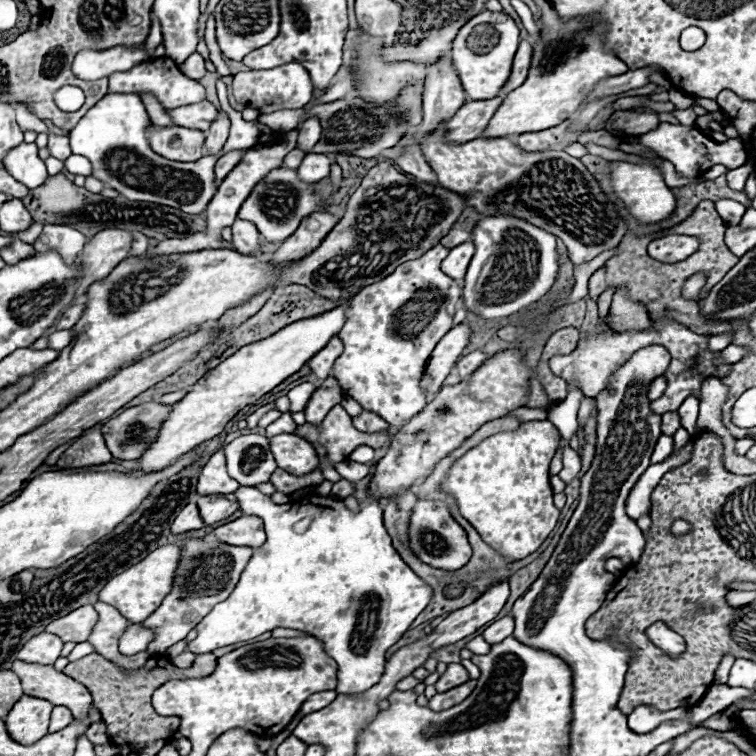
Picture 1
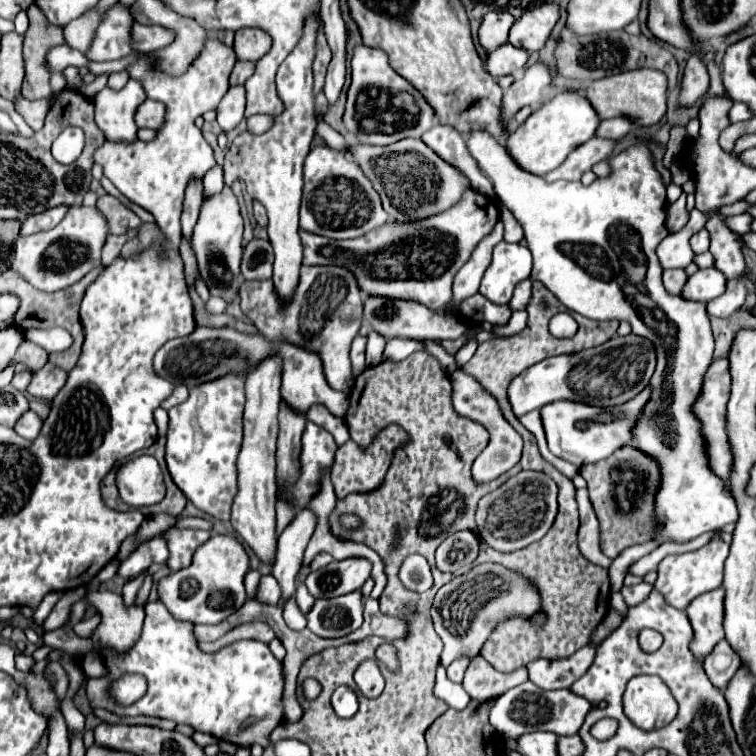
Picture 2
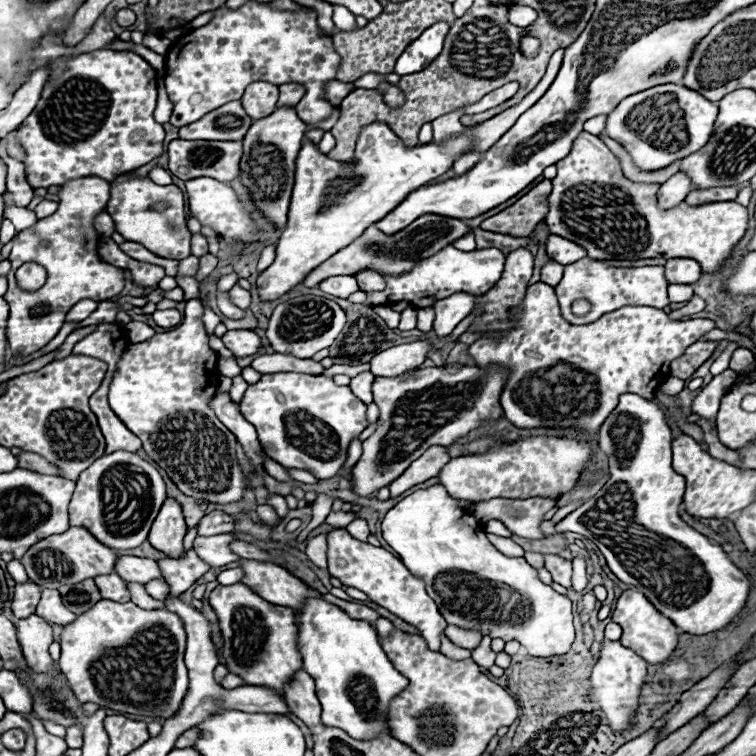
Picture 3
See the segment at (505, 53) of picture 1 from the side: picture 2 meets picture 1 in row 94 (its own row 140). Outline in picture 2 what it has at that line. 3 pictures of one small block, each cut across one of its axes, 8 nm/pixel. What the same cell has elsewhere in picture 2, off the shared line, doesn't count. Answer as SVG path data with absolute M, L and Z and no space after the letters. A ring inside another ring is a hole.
M472 132L470 134L470 140L468 140L468 150L470 154L476 158L480 170L492 180L494 184L494 192L498 196L498 200L502 202L504 208L508 208L514 218L522 224L524 228L524 238L526 238L526 246L530 248L532 252L532 278L542 282L552 294L556 294L556 298L572 312L578 312L586 318L592 318L592 320L626 320L630 322L632 326L632 334L636 336L642 336L642 338L650 338L650 342L654 344L656 348L656 356L658 356L658 366L656 366L656 372L650 380L650 388L652 388L652 396L650 400L646 402L646 406L642 408L642 414L640 418L636 420L634 428L632 428L632 442L630 446L634 446L636 450L644 452L646 456L654 458L658 462L658 468L660 468L660 484L658 484L658 490L654 494L654 518L658 522L658 530L654 532L652 540L658 542L658 544L664 544L664 542L676 542L676 544L682 544L682 542L688 542L688 540L694 540L696 536L708 532L708 530L716 530L716 528L724 528L726 524L730 522L736 522L738 520L738 508L736 508L736 502L732 498L732 494L726 490L726 484L722 482L722 478L718 478L712 468L710 468L710 458L706 454L706 440L702 438L702 424L698 420L698 416L694 414L694 402L700 398L702 394L702 382L704 382L704 374L708 370L708 366L712 364L712 352L714 352L714 338L712 338L712 330L710 330L710 320L708 320L708 314L706 314L706 304L702 302L686 302L682 296L670 296L666 294L666 290L662 290L662 268L660 268L660 262L656 258L656 246L670 234L668 228L666 228L666 192L664 192L664 182L660 178L660 172L654 168L654 156L650 152L650 146L648 144L634 144L626 150L622 150L620 154L614 154L610 158L606 158L606 162L610 164L610 176L606 178L596 178L590 186L582 186L580 182L554 182L554 184L548 184L544 182L544 178L540 176L534 176L530 172L524 172L522 168L518 168L518 164L506 154L506 148L490 134L486 132ZM658 414L666 414L668 422L674 426L674 434L676 434L676 444L672 446L666 446L664 444L664 430L660 430L658 426Z

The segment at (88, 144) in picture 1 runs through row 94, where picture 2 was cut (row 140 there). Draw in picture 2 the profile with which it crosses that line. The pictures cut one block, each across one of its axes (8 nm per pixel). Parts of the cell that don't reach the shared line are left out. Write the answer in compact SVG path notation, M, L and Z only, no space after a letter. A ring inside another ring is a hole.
M130 78L122 90L104 88L96 94L96 126L108 142L136 142L136 108L146 100L140 80Z

